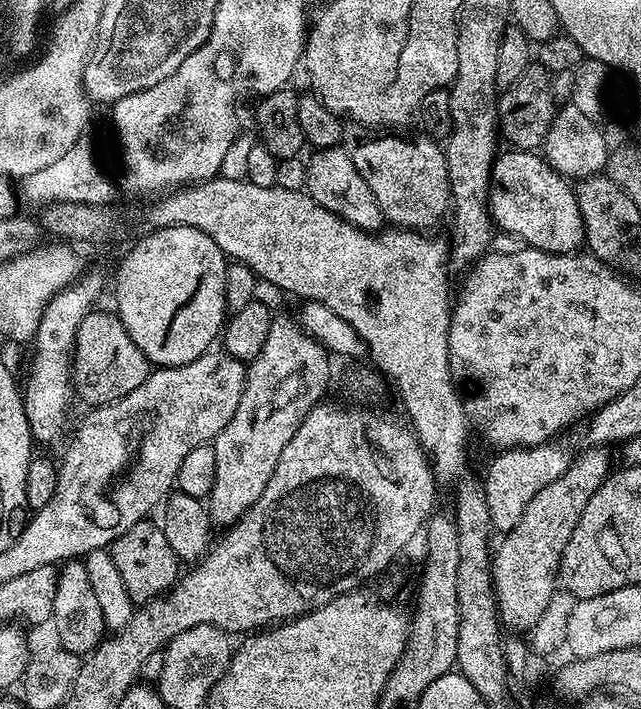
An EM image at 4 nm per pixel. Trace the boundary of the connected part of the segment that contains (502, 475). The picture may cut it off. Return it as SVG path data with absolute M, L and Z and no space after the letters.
M561 442L539 444L533 448L509 448L495 453L488 473L482 476L482 491L488 499L488 509L492 519L492 527L497 533L508 532L518 526L518 518L522 518L522 510L530 506L530 498L542 490L542 486L550 486L554 478L562 478L572 464L573 450Z

